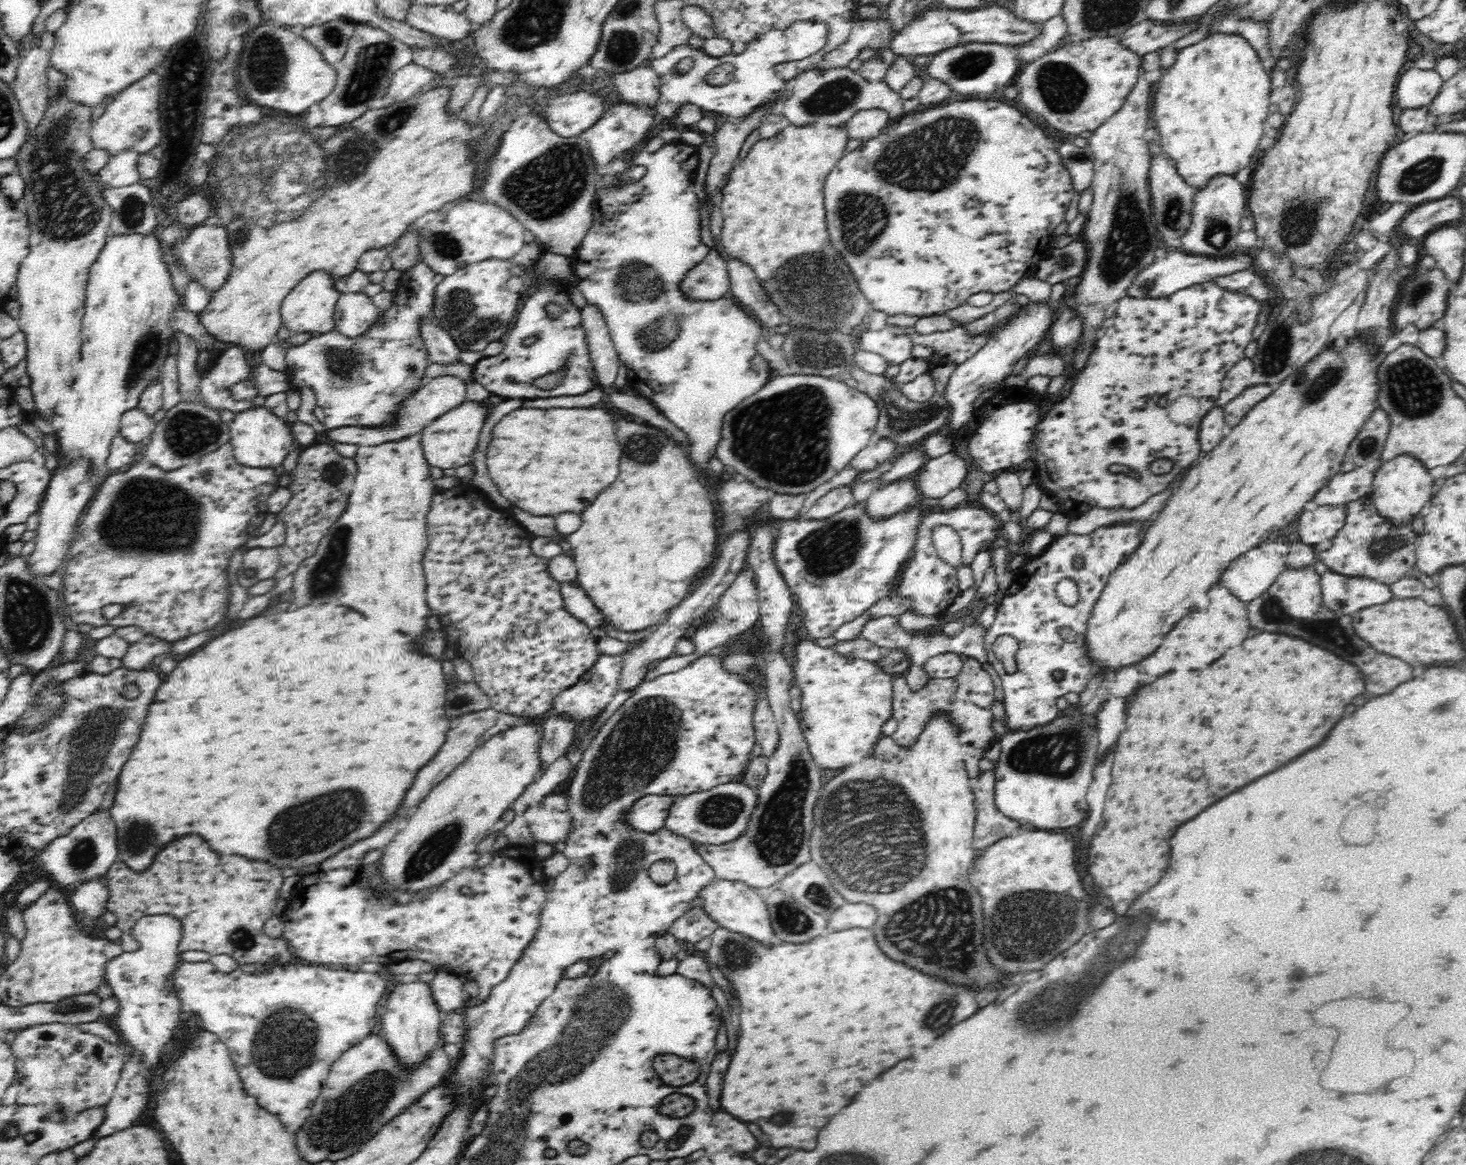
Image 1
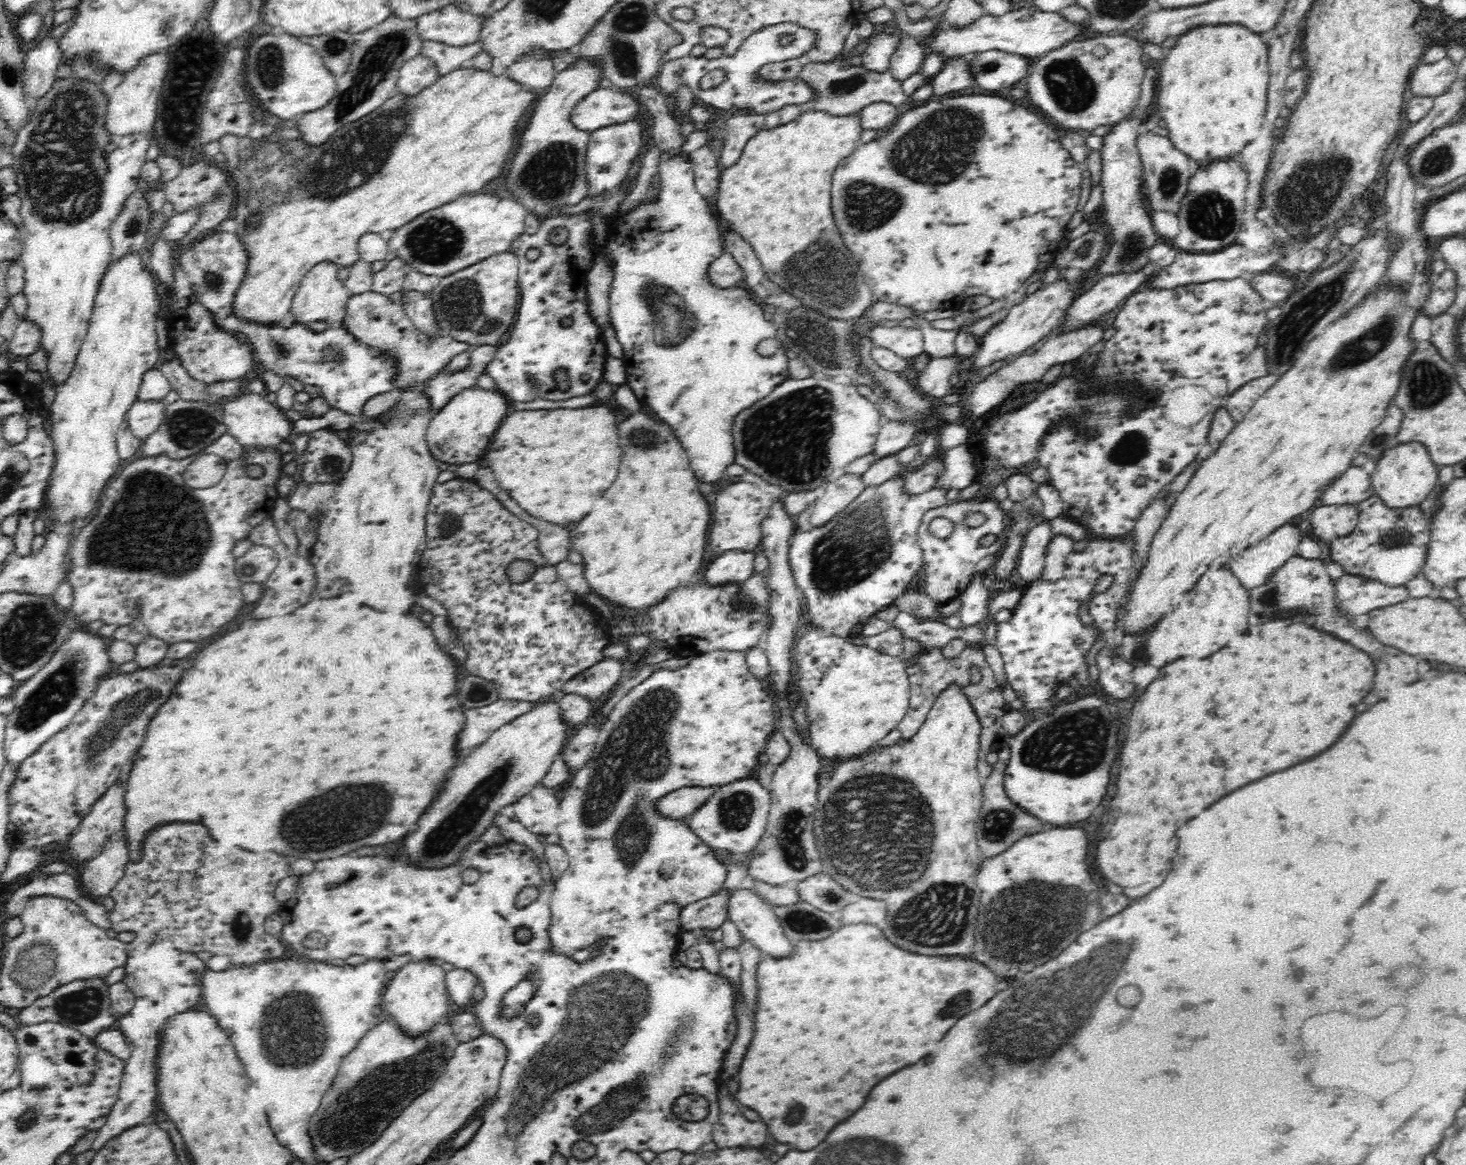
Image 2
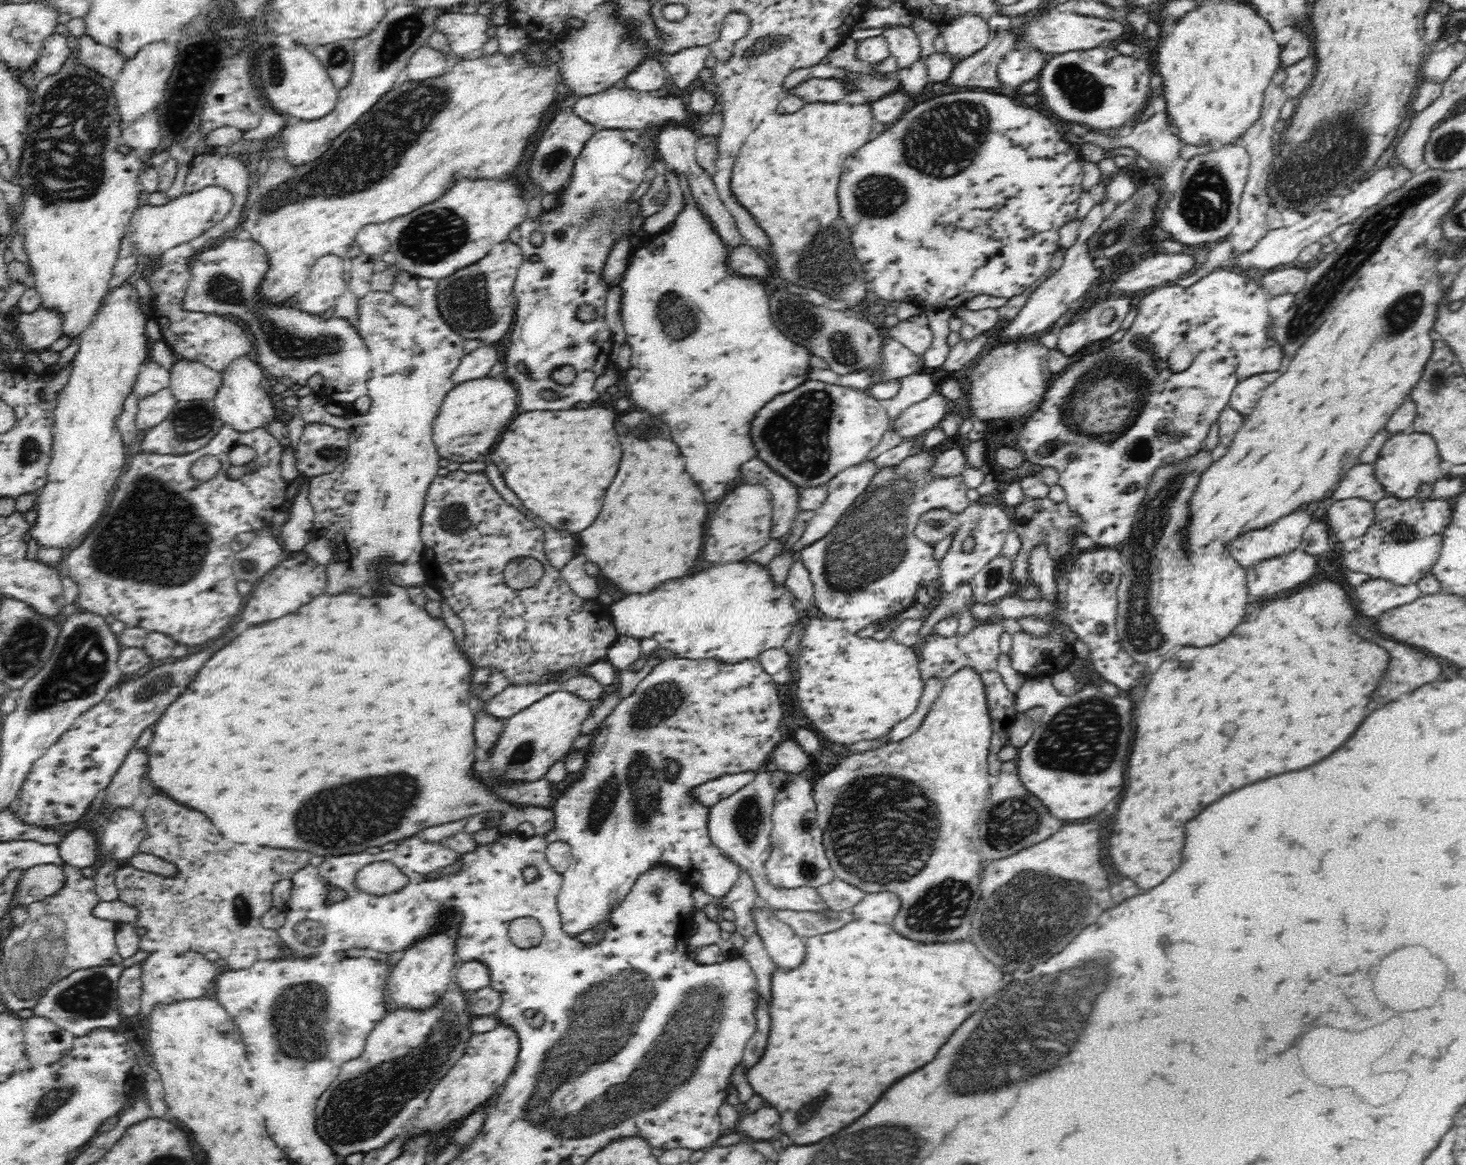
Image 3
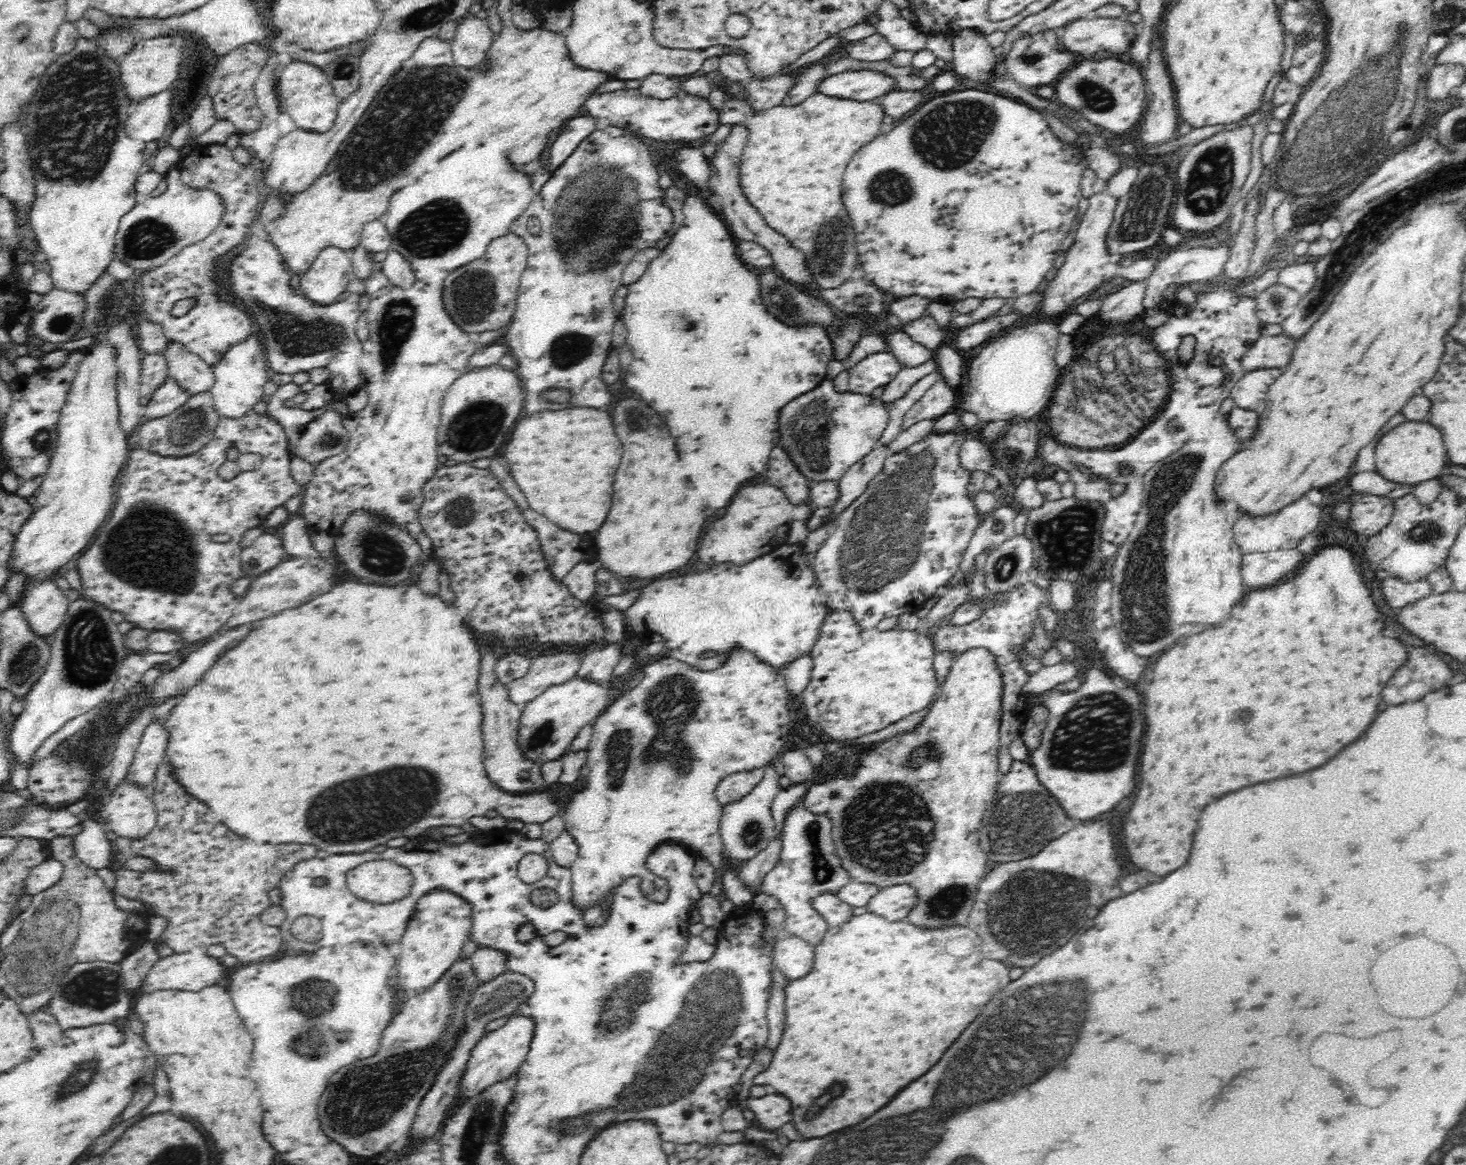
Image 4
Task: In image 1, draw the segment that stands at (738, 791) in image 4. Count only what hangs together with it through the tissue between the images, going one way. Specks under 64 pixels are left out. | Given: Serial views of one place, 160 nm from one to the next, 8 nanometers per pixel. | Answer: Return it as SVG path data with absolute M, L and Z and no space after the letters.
M649 794L634 802L633 809L626 814L626 821L644 832L654 832L665 827L670 808L678 802L678 795Z

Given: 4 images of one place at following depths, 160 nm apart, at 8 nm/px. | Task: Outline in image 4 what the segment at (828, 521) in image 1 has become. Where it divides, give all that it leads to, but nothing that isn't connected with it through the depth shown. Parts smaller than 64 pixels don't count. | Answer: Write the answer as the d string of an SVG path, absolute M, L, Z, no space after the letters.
M963 429L941 433L934 430L922 440L914 442L914 444L907 446L905 449L890 452L886 462L883 464L882 470L870 482L864 494L861 494L852 504L849 504L838 514L834 528L830 530L828 538L824 542L821 542L819 549L814 554L813 562L818 584L820 584L821 590L828 595L828 606L832 608L832 611L848 611L854 615L854 619L856 619L857 624L862 629L870 630L876 628L880 620L884 620L884 618L890 616L897 616L904 614L904 612L922 614L929 603L936 599L936 590L940 586L950 584L948 580L956 574L956 570L960 569L962 558L964 558L964 554L968 550L968 545L982 522L982 515L978 513L978 509L974 505L975 502L970 500L970 496L968 496L968 484L970 484L970 474L972 471L966 469L961 461L961 446L967 440L968 436L966 436L966 432Z

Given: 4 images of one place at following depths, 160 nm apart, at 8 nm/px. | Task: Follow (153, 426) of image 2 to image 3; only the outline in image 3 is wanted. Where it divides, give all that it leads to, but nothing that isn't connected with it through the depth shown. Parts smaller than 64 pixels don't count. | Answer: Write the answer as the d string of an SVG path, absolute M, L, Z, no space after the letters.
M169 387L141 399L137 415L137 426L140 432L166 420L175 409L177 401Z

